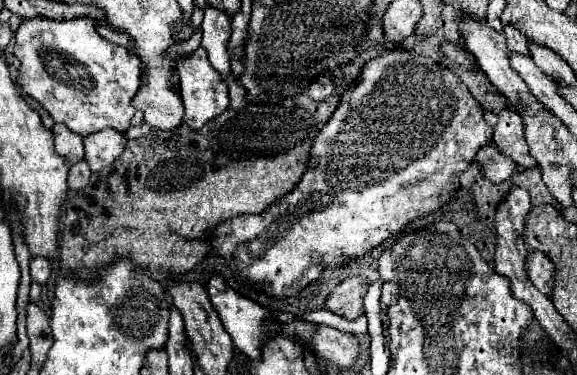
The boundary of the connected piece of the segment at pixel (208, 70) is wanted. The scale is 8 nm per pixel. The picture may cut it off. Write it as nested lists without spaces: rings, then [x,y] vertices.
[[[196,48],[194,52],[182,56],[178,60],[178,74],[180,74],[180,86],[182,86],[182,102],[186,108],[182,124],[186,124],[192,130],[200,130],[206,122],[210,122],[212,118],[216,118],[228,108],[230,104],[228,88],[220,80],[220,74],[210,66],[204,48]]]

